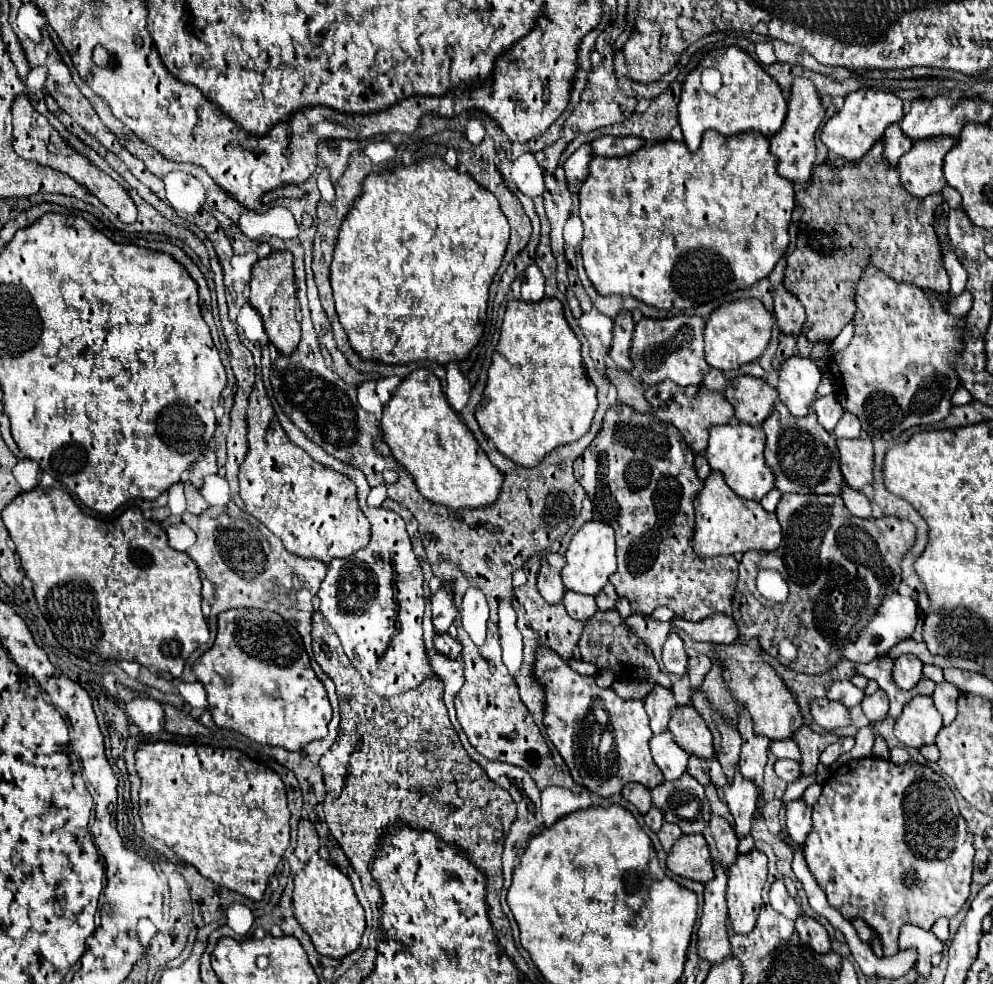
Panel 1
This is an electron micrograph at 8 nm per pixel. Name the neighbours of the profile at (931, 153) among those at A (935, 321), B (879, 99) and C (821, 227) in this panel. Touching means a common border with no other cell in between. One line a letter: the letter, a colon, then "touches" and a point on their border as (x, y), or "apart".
A: apart
B: apart
C: touches (909, 191)

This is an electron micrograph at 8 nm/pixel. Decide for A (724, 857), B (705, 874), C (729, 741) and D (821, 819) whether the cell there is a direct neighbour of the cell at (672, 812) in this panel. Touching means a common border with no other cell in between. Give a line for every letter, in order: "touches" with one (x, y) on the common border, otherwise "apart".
A: touches (708, 824)
B: touches (692, 833)
C: apart
D: apart

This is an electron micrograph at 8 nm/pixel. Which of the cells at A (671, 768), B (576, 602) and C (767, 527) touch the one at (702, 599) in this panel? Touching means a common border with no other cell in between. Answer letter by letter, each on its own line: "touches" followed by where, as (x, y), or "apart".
A: apart
B: apart
C: touches (694, 530)

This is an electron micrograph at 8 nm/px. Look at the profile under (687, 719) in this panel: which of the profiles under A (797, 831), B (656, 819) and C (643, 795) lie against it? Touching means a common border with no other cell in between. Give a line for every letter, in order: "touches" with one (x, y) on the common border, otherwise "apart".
A: apart
B: apart
C: apart

